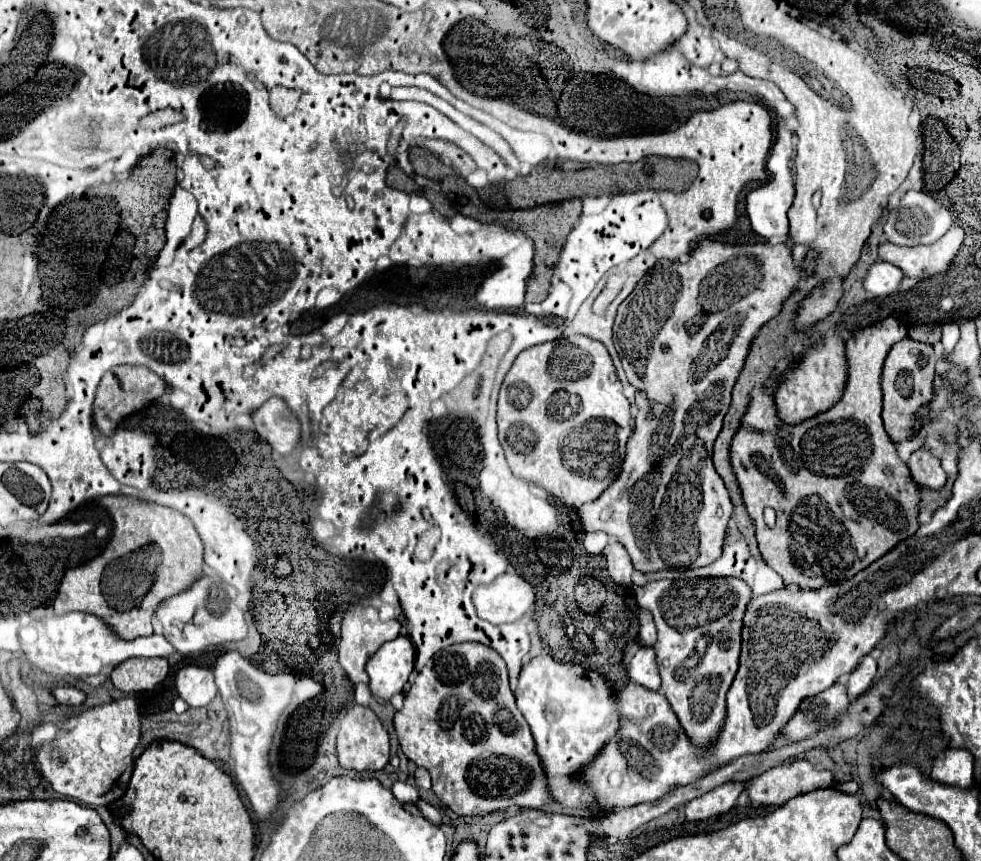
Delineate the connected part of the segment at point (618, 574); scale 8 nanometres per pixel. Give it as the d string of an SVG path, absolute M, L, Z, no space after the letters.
M615 542L615 544L611 544L611 548L603 550L603 556L607 560L609 576L621 586L633 586L633 582L631 582L633 568L631 568L631 558L627 556L627 550Z

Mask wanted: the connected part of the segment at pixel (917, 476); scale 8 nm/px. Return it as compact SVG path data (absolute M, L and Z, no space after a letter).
M919 448L911 454L909 470L919 486L927 486L933 490L941 490L947 480L947 474L941 468L941 460L933 456L927 448Z

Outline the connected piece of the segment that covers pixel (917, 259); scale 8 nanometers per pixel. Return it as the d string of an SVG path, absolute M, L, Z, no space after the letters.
M953 224L953 228L935 244L897 246L891 242L883 242L879 246L879 258L903 268L905 276L929 278L933 274L945 272L945 268L951 266L951 260L957 254L961 242L963 228Z

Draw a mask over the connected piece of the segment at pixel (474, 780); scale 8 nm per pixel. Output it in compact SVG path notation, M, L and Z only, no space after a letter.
M463 642L435 652L405 692L403 708L395 712L393 726L403 754L417 766L427 768L435 796L457 816L479 816L511 806L541 808L551 802L543 784L543 766L535 756L535 742L531 742L531 730L509 690L505 662L485 644Z

